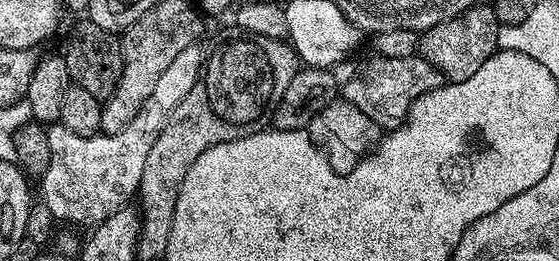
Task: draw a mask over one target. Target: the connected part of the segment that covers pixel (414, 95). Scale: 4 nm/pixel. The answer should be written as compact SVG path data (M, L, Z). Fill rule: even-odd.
M420 54L411 57L372 57L343 83L343 98L351 101L378 128L392 129L405 122L411 105L423 93L442 86L443 77Z

